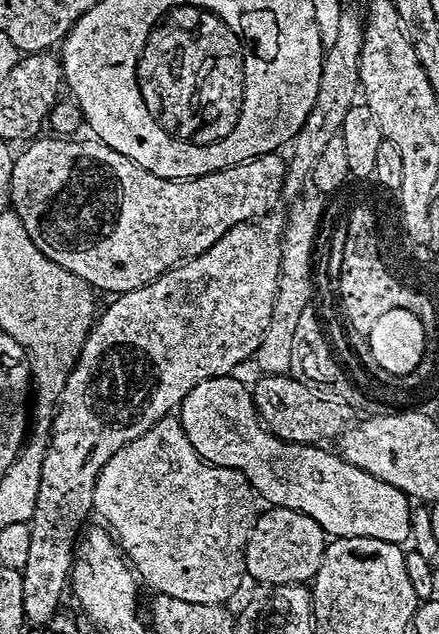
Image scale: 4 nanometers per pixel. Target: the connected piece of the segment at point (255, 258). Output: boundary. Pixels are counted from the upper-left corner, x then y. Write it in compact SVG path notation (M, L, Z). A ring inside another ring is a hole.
M277 212L262 220L252 221L251 224L241 224L231 228L227 235L214 244L212 250L200 258L167 270L141 286L110 293L102 310L100 307L87 324L75 356L71 364L67 364L65 377L72 375L77 378L77 374L81 374L81 362L85 362L85 358L89 358L89 354L93 354L93 350L105 342L105 338L137 338L137 342L149 350L148 359L153 358L152 362L161 366L161 390L157 390L157 398L153 398L153 414L165 418L167 411L176 403L179 392L183 392L187 384L212 374L224 375L229 372L225 370L231 369L240 358L248 359L262 340L277 299L284 225L284 217Z

